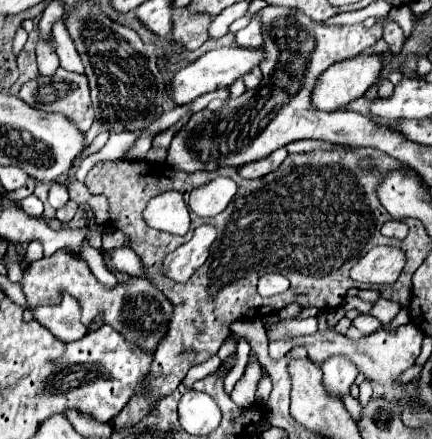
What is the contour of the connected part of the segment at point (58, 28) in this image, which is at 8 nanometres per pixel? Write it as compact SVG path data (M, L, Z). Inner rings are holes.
M62 18L52 24L52 36L56 38L56 54L60 58L60 66L66 68L68 72L84 74L84 64L80 62L80 56L76 54L76 48L72 46L72 38L70 38Z

